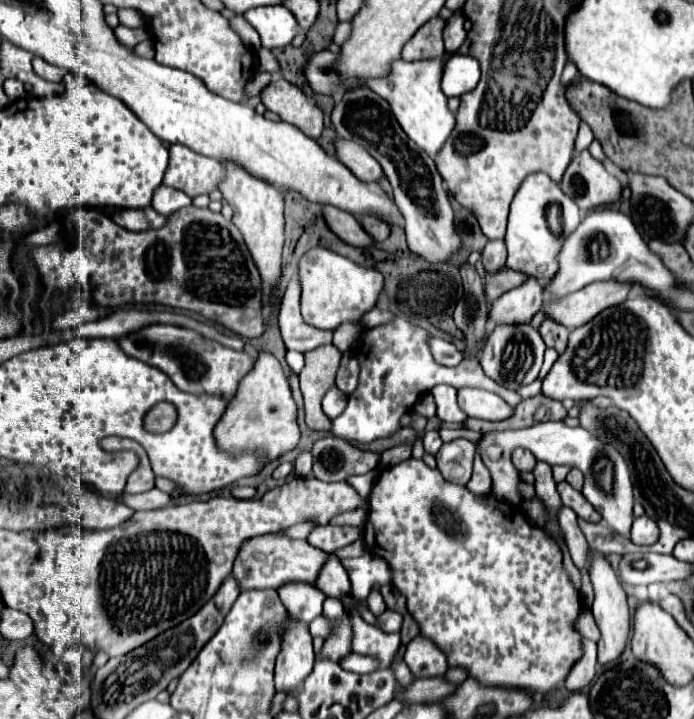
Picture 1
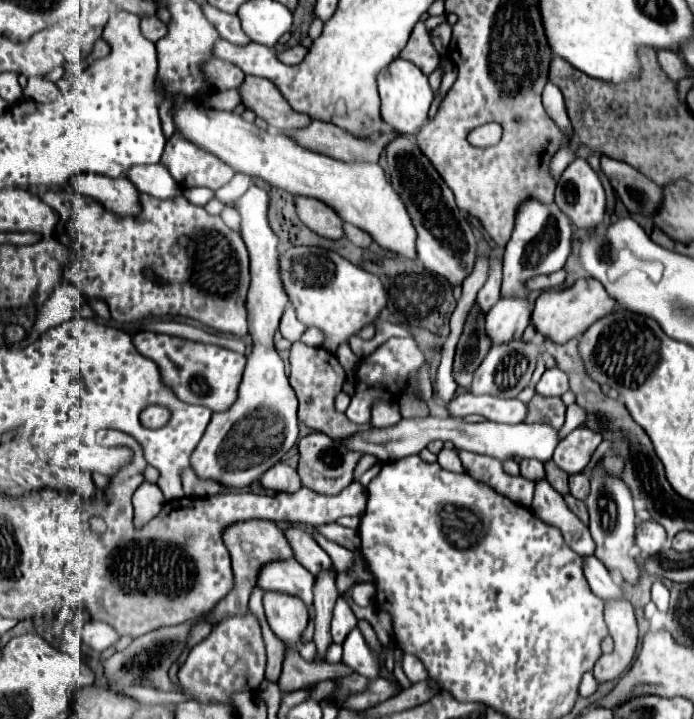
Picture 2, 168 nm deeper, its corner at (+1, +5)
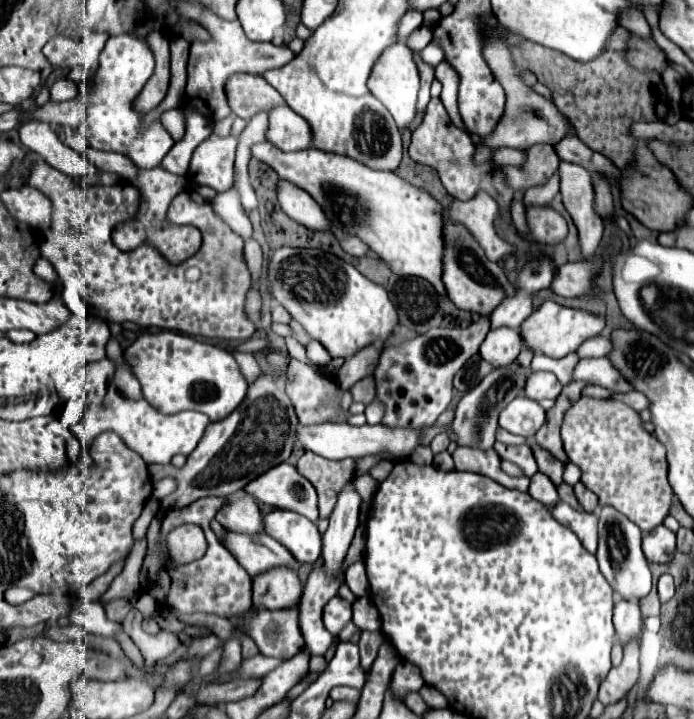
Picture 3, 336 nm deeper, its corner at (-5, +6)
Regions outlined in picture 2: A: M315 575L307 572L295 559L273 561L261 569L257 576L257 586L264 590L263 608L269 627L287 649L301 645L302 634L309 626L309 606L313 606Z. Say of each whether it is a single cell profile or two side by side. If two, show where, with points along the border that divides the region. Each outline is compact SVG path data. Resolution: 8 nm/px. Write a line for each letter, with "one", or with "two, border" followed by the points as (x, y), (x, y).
A: two, border (264, 592), (271, 590), (274, 592), (290, 593), (308, 607)

